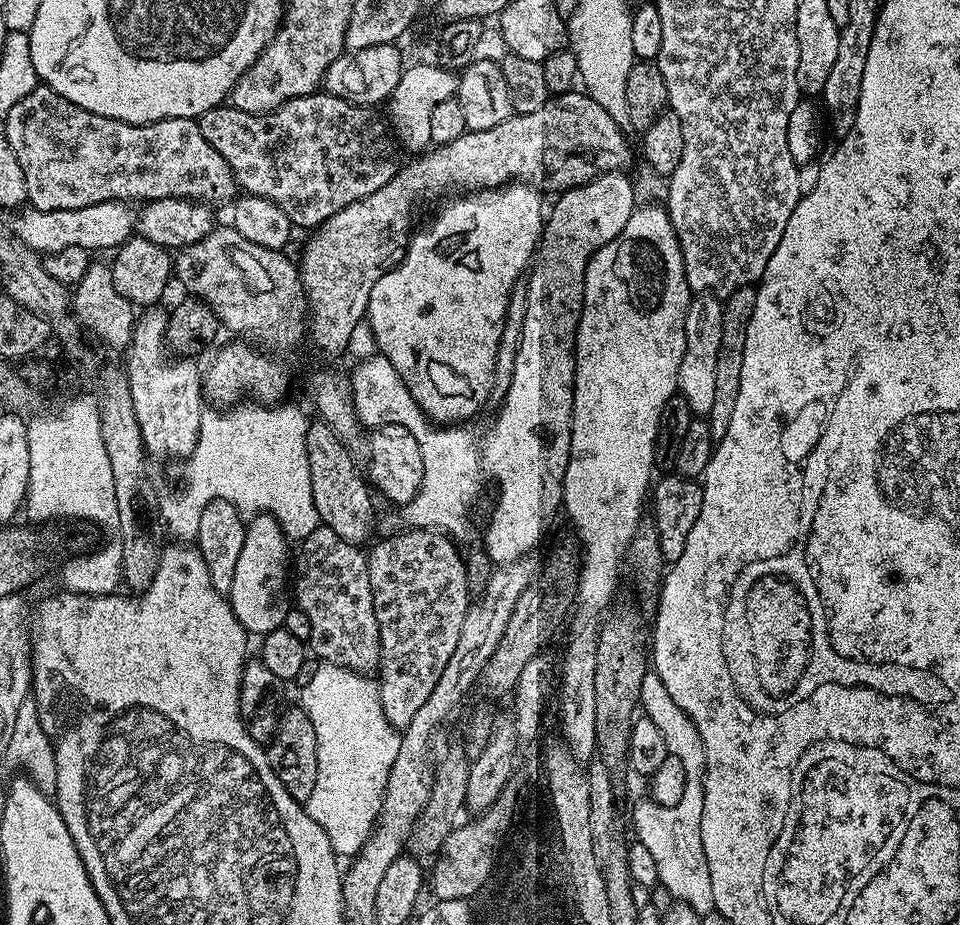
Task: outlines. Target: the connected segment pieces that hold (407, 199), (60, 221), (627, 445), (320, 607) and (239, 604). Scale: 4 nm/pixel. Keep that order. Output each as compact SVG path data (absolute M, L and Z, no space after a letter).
M573 90L571 92L562 92L553 95L547 102L546 106L542 106L542 110L534 110L534 114L513 114L508 116L502 122L498 122L498 126L490 126L490 130L478 130L477 132L466 131L462 134L462 138L454 138L454 142L449 144L441 144L439 146L429 147L427 150L419 153L408 165L397 167L394 178L390 178L390 182L386 182L386 186L374 190L374 194L366 194L366 198L362 198L358 202L350 202L350 206L346 206L342 210L338 210L338 214L334 214L328 221L321 224L319 228L311 233L312 236L308 240L308 245L304 248L300 260L298 256L298 267L300 269L300 280L304 284L304 291L308 297L310 305L310 328L312 324L312 338L310 334L310 344L317 348L320 352L325 352L328 356L344 356L347 353L347 343L350 340L350 334L353 333L354 326L366 319L368 315L368 303L370 302L370 294L374 291L374 282L378 282L378 278L382 278L384 272L389 272L391 268L401 264L405 254L408 252L408 242L413 235L412 228L412 211L416 208L416 203L423 198L427 192L440 192L443 188L448 188L451 184L462 184L466 190L479 190L482 188L497 188L509 182L519 182L528 184L535 188L541 194L559 194L568 192L571 188L577 188L583 184L589 184L590 181L596 180L599 176L605 176L607 172L624 172L632 164L632 148L628 145L625 129L618 126L618 122L614 122L614 118L610 118L610 114L606 114L606 110L602 110L602 106L598 106L598 102L594 102L594 98L590 98L587 91Z
M103 200L94 206L84 206L78 210L43 212L28 206L15 213L16 221L13 219L10 227L25 246L41 254L64 250L66 246L82 246L89 250L115 250L132 239L137 215L137 209L127 200Z
M648 204L645 206L637 206L635 210L630 214L630 222L626 222L626 226L622 226L622 234L618 234L618 238L614 238L610 242L606 242L606 246L602 246L596 251L590 258L588 263L588 269L586 270L586 278L584 279L584 309L580 315L580 321L578 322L578 330L576 331L576 385L572 391L572 441L570 442L570 454L568 455L568 465L566 466L566 474L564 475L564 499L562 501L563 511L566 513L568 511L568 520L570 523L576 527L575 539L578 541L579 547L582 549L582 555L580 557L580 577L576 582L576 598L574 601L574 611L570 616L570 624L572 620L572 630L568 638L568 650L564 654L564 670L560 676L560 732L564 735L563 743L566 745L573 761L576 762L588 762L597 755L596 751L596 723L598 722L598 709L596 705L596 700L594 698L594 662L596 661L596 651L598 650L598 634L600 633L600 625L602 623L602 617L605 615L608 603L612 600L612 595L616 592L616 578L620 574L620 560L625 559L626 553L629 549L629 544L631 544L634 536L637 535L638 527L641 525L642 518L640 518L640 507L645 507L646 497L650 492L650 485L653 483L654 475L654 465L656 463L656 435L660 429L660 419L662 418L662 410L666 406L666 402L670 402L672 396L677 395L678 392L678 370L682 366L682 354L686 354L686 310L690 306L690 302L694 298L694 293L692 287L688 284L688 279L686 278L686 270L684 269L684 259L682 258L682 250L680 249L680 243L678 238L674 234L674 226L670 222L667 211L663 207L655 208L654 205Z
M326 527L315 528L309 536L299 541L298 548L300 553L294 556L294 604L295 607L301 608L306 614L306 618L310 618L310 638L306 642L307 647L317 656L317 661L325 664L333 664L334 666L342 666L349 668L351 672L361 674L372 674L380 667L380 635L378 634L378 618L374 614L374 602L372 601L372 591L370 590L370 574L368 573L368 557L361 551L359 547L350 542L346 542L342 538L338 538L338 534L334 534L334 530Z
M256 514L247 521L242 554L234 570L234 586L230 593L232 613L249 634L273 632L284 626L290 607L290 541L273 516Z

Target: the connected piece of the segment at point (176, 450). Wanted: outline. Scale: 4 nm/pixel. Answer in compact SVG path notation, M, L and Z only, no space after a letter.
M148 306L135 317L132 326L132 342L126 349L126 371L130 382L130 398L134 398L134 414L142 430L142 442L149 457L161 456L164 460L183 461L194 450L200 433L202 414L206 410L206 397L202 391L202 368L192 358L173 358L164 343L168 312L160 306Z

